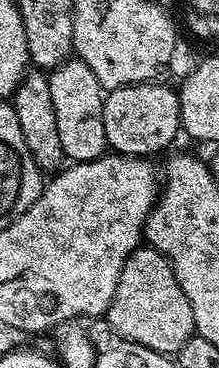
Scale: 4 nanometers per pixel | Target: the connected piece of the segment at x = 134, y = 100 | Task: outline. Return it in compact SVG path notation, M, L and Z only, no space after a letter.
M161 83L124 85L104 94L103 131L106 133L107 146L114 154L129 154L145 159L153 155L149 153L167 148L176 139L177 133L179 137L182 128L178 90L157 84Z

